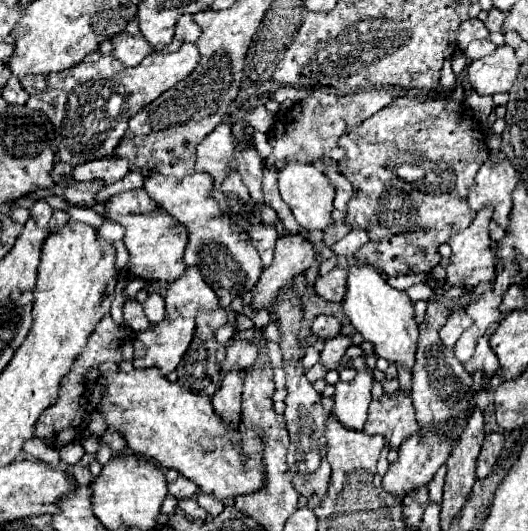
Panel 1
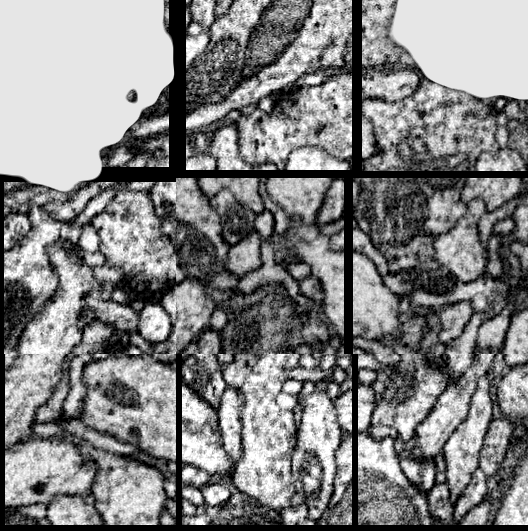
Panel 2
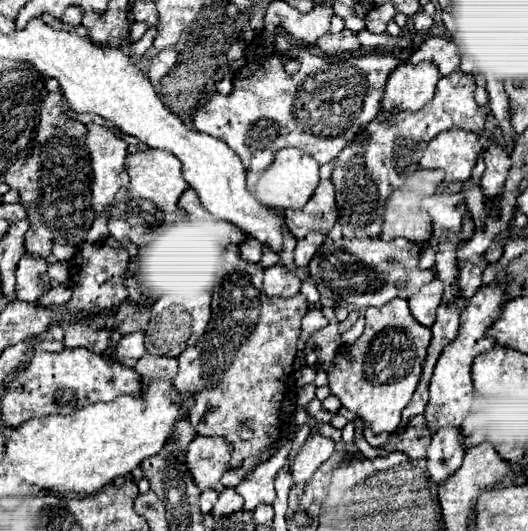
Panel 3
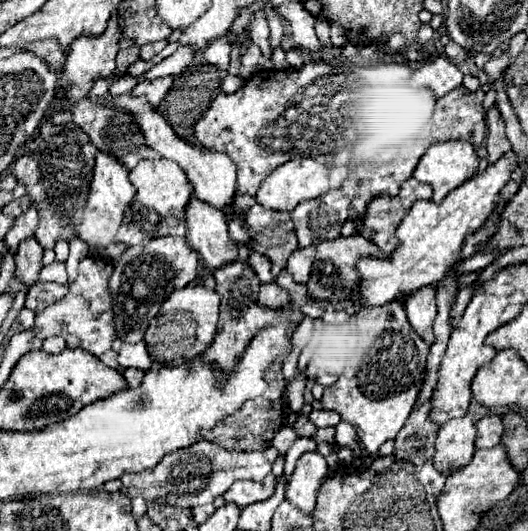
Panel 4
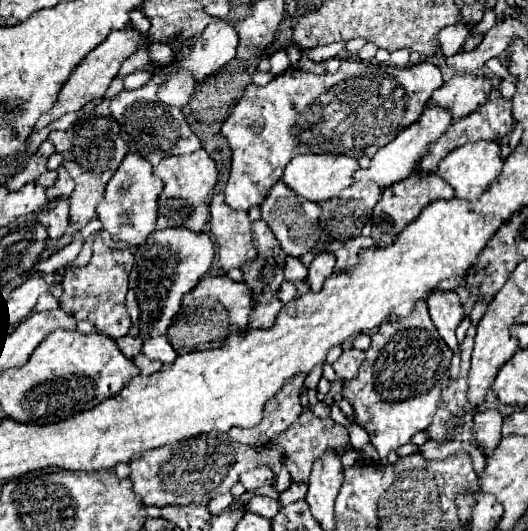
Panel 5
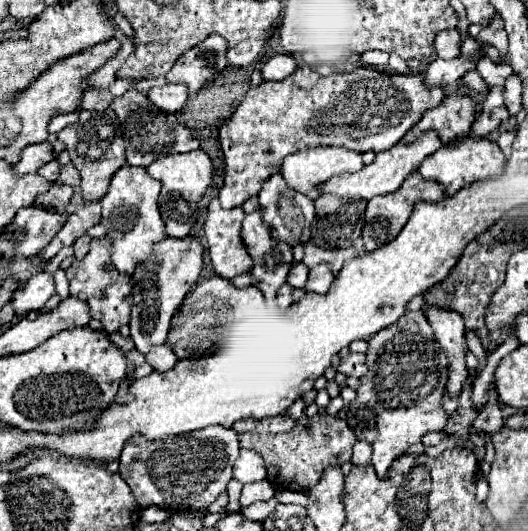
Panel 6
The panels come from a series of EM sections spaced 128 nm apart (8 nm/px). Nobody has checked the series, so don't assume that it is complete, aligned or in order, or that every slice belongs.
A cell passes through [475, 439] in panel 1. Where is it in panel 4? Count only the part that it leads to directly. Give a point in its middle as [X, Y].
[501, 300]

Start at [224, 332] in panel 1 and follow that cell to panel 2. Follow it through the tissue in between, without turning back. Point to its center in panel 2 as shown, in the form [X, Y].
[219, 319]

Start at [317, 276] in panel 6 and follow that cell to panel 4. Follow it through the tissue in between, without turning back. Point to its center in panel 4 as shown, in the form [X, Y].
[299, 265]

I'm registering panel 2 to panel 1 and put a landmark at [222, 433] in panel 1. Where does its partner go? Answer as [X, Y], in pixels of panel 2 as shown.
[228, 426]

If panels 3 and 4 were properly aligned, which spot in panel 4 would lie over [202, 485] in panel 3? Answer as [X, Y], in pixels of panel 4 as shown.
[198, 492]

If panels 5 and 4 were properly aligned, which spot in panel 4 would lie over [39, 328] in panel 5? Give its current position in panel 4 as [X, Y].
[17, 345]

